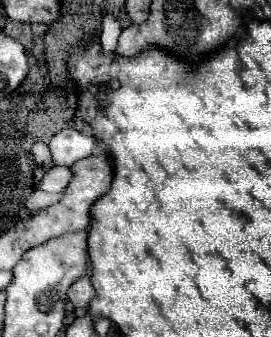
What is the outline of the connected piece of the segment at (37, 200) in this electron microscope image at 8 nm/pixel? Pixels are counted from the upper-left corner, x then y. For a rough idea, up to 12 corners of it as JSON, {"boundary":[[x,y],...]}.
{"boundary":[[33,190],[27,196],[25,206],[29,212],[59,202],[63,194],[45,194]]}

